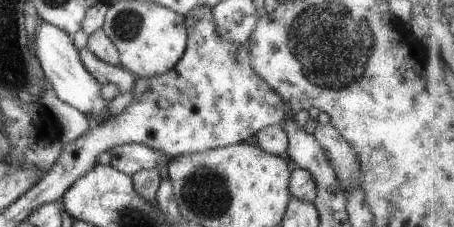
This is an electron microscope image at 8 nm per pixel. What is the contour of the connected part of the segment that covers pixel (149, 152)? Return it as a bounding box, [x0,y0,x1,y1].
[110,143,170,176]

